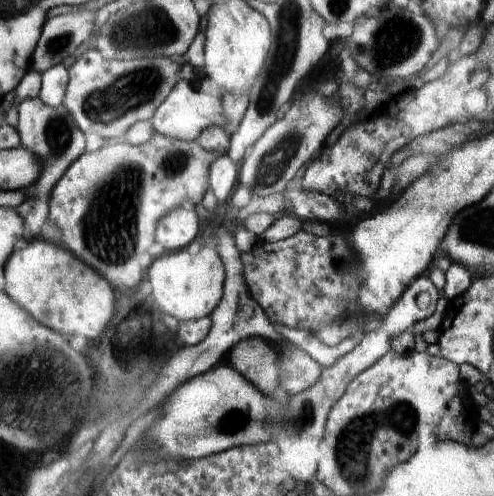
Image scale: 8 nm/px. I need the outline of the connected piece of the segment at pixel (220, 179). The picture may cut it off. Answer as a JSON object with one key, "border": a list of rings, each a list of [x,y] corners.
{"border":[[[228,154],[220,155],[210,167],[210,186],[216,202],[229,204],[229,199],[238,182],[238,169]]]}

